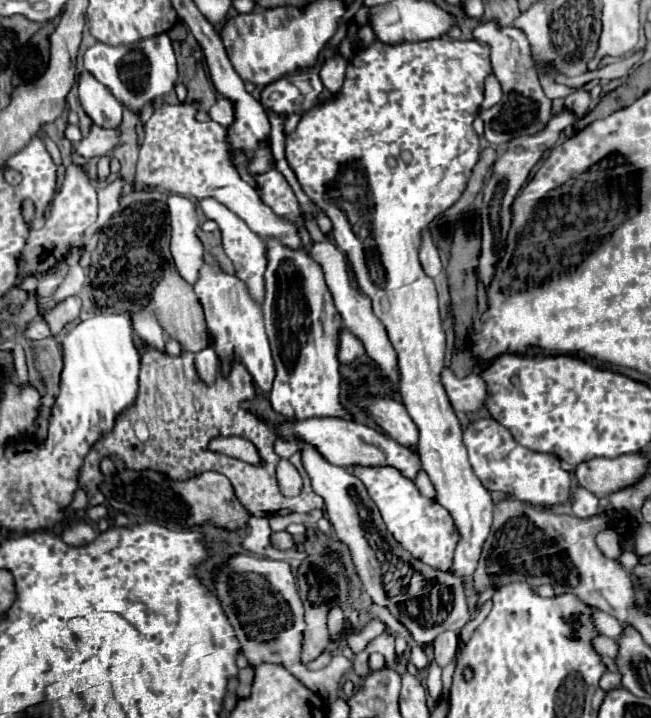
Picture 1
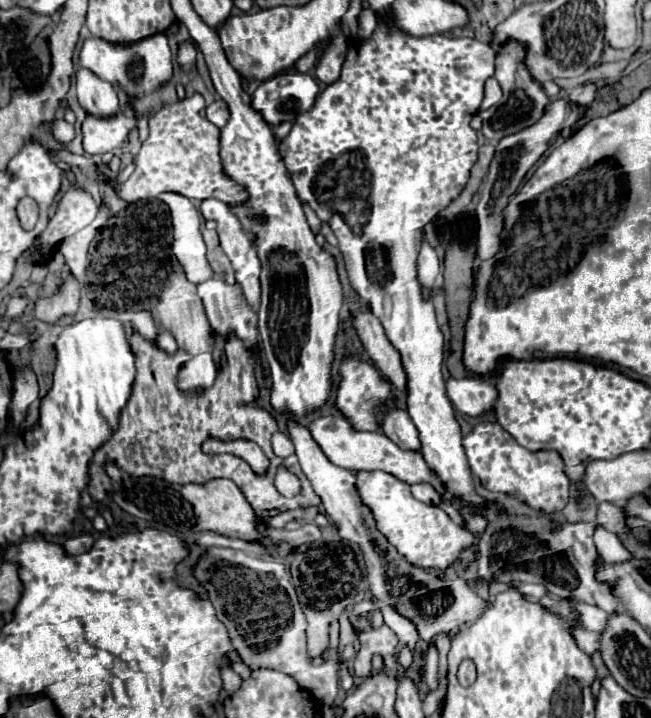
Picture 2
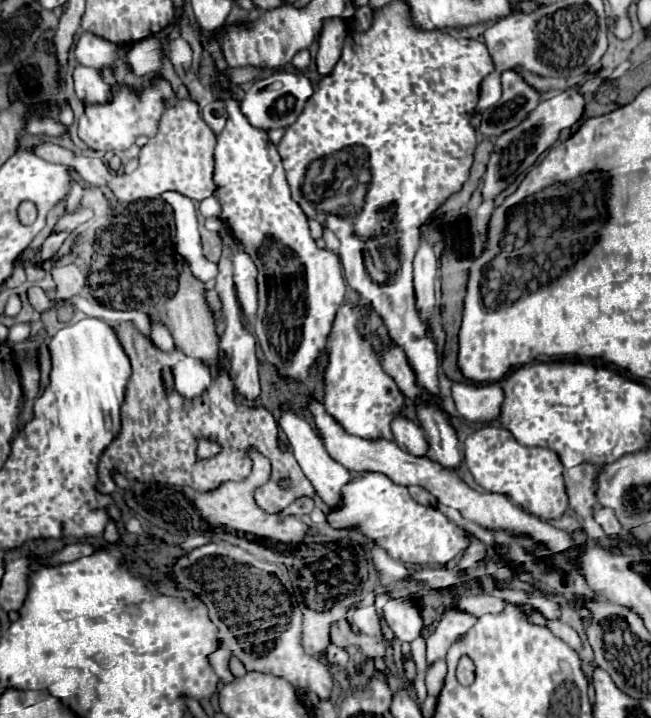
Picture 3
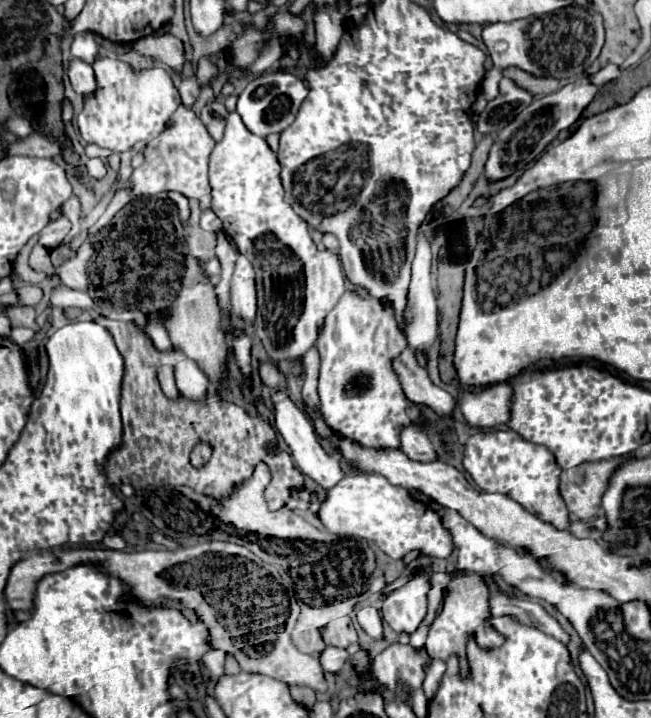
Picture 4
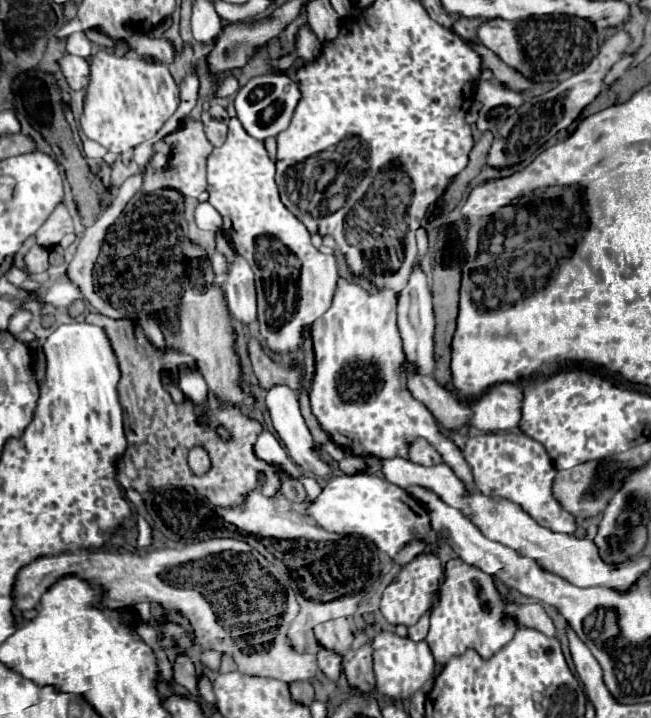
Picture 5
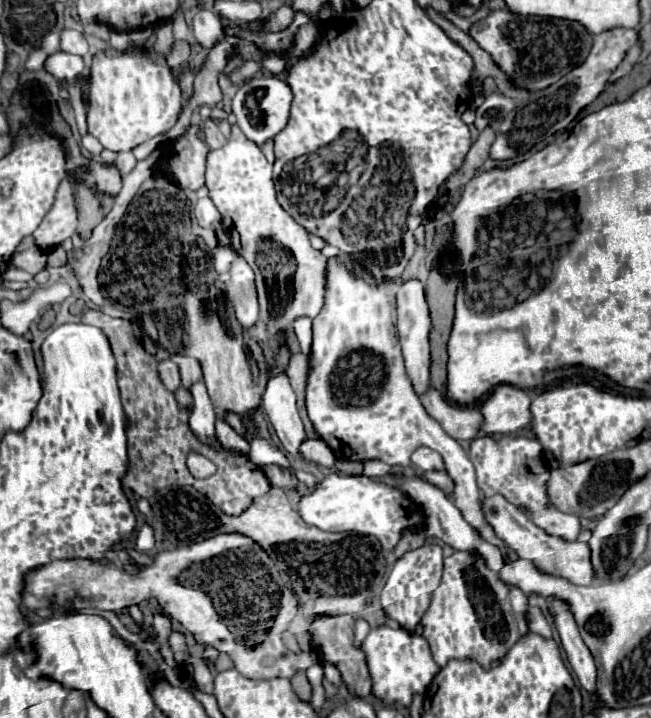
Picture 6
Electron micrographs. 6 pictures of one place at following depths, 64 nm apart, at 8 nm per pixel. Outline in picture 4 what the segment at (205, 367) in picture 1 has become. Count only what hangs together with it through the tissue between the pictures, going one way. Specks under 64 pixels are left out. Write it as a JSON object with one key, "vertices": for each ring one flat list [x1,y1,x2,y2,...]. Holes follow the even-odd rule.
{"vertices":[[188,362,188,372,176,372,178,392,188,400,202,400,208,392,210,380,196,362]]}

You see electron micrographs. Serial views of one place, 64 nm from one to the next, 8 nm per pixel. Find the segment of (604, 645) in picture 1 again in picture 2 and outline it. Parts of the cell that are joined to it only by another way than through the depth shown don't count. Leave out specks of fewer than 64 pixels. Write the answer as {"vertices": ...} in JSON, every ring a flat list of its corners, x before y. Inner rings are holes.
{"vertices":[[580,628,580,630,574,630,572,632,578,646,586,652,586,654,596,654,600,652,600,632,590,632,586,628]]}

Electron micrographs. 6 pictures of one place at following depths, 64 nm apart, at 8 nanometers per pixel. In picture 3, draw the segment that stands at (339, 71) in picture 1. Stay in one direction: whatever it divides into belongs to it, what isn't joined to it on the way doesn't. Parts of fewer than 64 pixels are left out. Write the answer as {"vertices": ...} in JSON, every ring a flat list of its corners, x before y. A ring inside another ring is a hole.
{"vertices":[[330,18,324,22,324,30,320,34,320,50,316,54,316,68,320,76,328,76,328,72,332,72,336,66,336,60,340,60,344,38,346,26,342,18]]}

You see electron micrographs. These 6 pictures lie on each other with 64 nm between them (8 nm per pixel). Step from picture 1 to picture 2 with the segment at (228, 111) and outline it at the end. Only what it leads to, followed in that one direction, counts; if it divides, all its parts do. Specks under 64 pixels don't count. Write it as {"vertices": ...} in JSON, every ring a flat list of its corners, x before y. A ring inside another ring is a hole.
{"vertices":[[216,100,206,108,206,118,216,124,218,128,224,128,228,122,228,106,224,104,224,100]]}

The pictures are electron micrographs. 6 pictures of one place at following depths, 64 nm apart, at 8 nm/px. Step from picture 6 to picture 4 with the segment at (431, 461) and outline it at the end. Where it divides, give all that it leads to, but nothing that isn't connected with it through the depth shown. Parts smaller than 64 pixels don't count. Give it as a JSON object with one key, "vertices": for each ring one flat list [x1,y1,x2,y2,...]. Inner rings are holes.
{"vertices":[[404,426,400,432,400,448,402,452,412,458,412,460,420,460,420,462,430,462,436,460,438,454,432,446,432,442,428,440,428,436,418,430,416,426]]}

